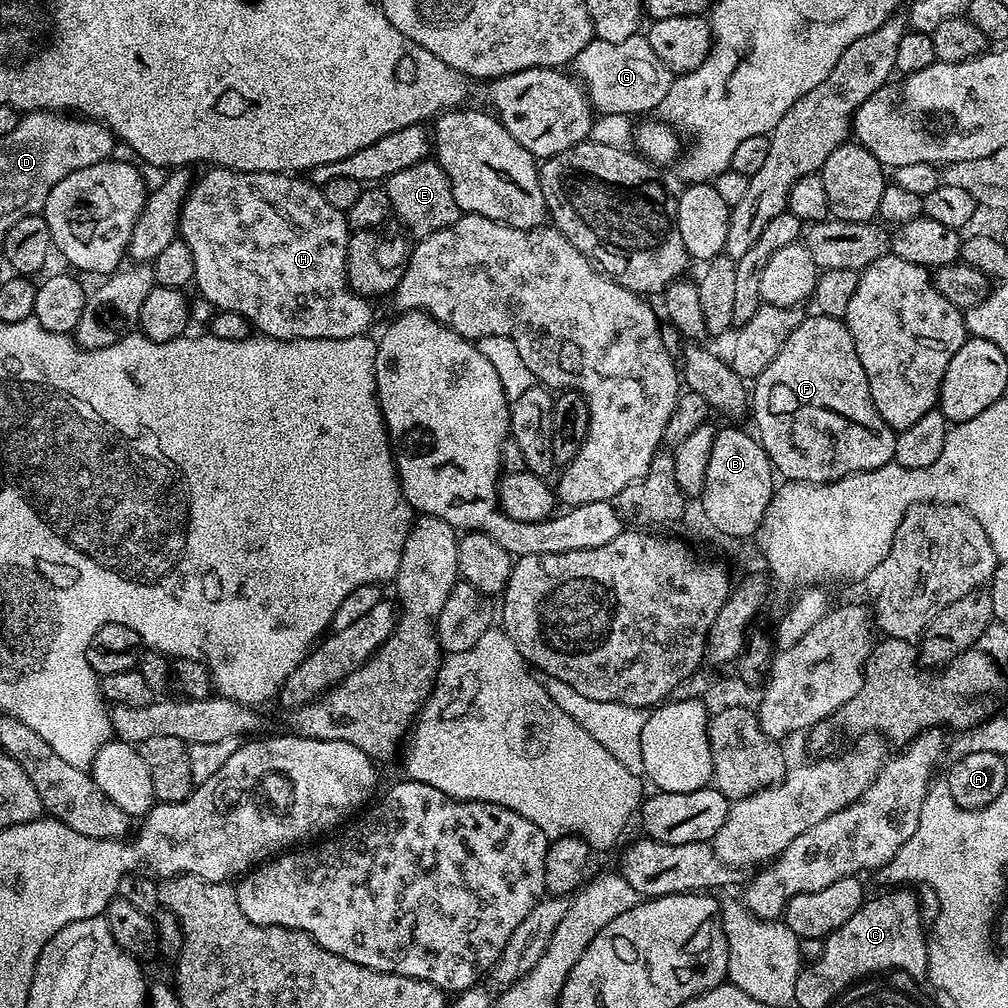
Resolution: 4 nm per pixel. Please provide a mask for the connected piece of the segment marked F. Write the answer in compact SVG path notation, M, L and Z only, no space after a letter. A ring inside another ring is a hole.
M805 315L800 325L786 338L778 355L755 377L753 384L756 385L750 388L750 417L756 423L754 432L773 469L779 475L781 472L785 481L829 484L852 472L869 472L878 466L893 463L896 436L884 436L885 429L872 405L868 379L858 362L852 335L837 317Z

